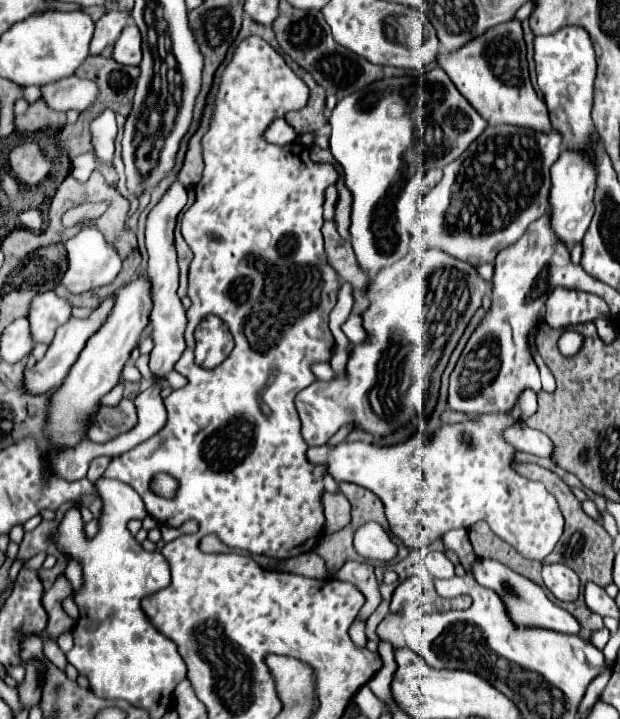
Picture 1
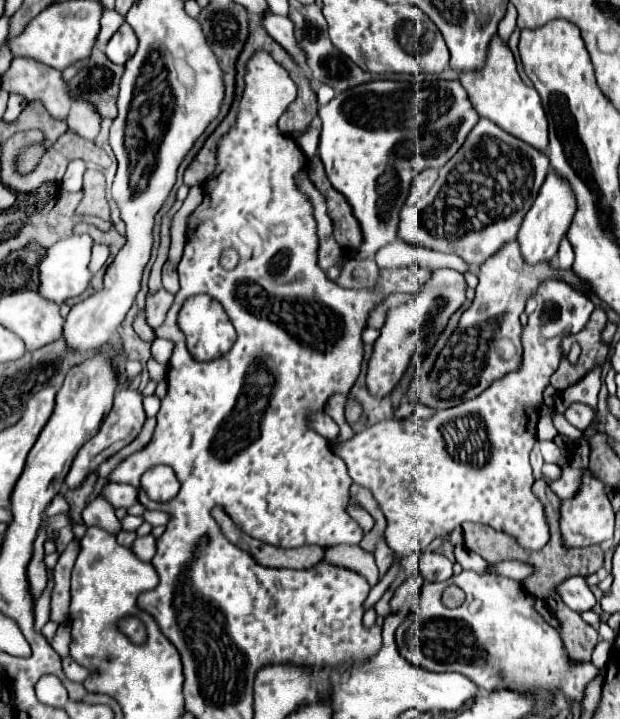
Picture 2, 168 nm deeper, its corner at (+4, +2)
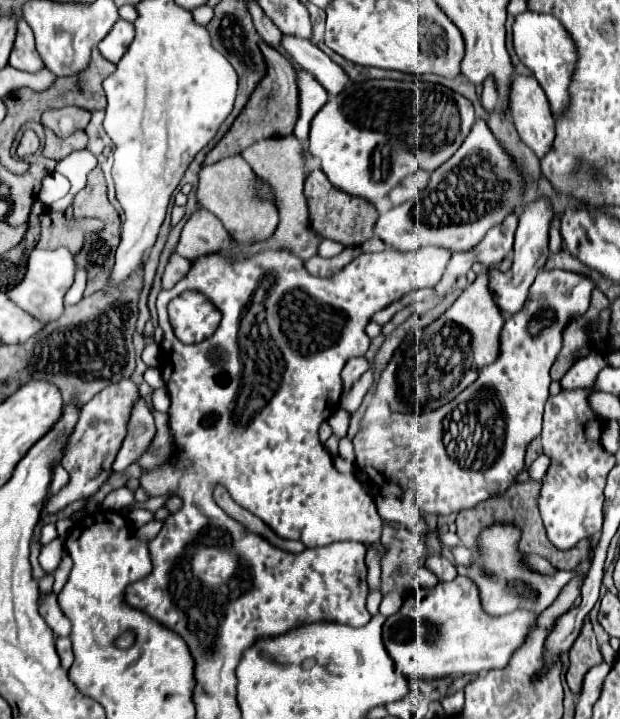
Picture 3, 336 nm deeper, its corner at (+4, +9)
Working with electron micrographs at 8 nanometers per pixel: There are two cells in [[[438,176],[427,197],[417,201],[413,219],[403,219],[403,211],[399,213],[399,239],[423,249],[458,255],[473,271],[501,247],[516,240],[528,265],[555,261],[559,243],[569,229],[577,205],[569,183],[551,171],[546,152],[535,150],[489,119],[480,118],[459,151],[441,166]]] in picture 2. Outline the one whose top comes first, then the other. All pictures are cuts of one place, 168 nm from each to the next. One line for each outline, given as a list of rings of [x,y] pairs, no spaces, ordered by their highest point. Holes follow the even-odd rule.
[[[480,118],[459,151],[441,166],[438,171],[439,177],[433,183],[427,197],[417,201],[415,217],[403,219],[403,211],[399,213],[397,237],[405,243],[423,249],[458,255],[473,271],[477,271],[478,267],[500,251],[501,247],[516,241],[523,218],[533,206],[550,171],[546,152],[535,150],[521,139],[503,131],[489,119]]]
[[[552,171],[548,172],[533,206],[527,211],[517,235],[522,259],[528,265],[555,261],[560,241],[565,237],[573,214],[577,210],[572,188],[565,179]]]

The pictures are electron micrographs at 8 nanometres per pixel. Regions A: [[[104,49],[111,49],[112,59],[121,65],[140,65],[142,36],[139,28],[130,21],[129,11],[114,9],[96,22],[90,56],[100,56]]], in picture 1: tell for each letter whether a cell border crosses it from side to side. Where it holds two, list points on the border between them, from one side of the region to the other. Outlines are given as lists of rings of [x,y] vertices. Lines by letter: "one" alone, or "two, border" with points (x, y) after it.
A: two, border (129, 20), (121, 29), (112, 49)

